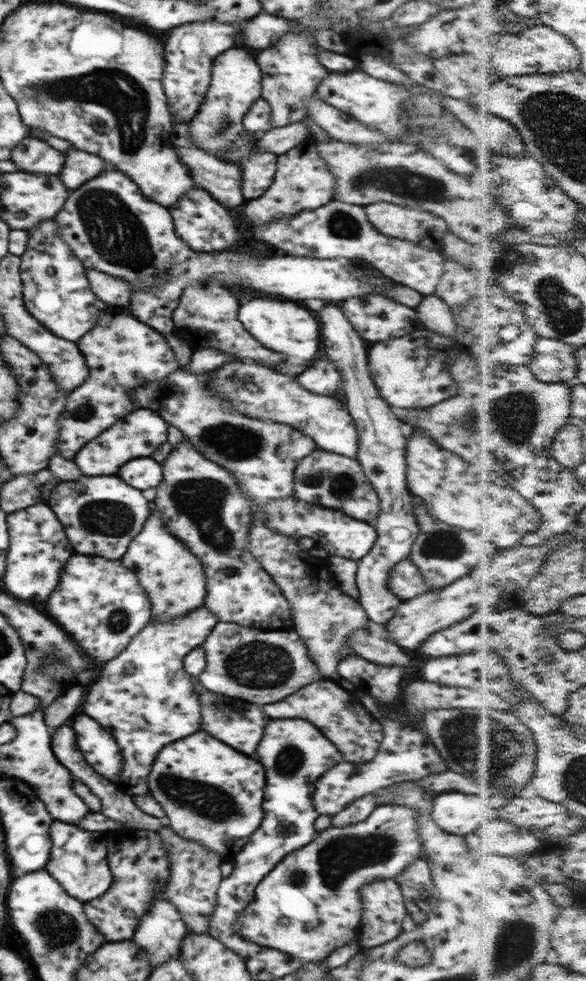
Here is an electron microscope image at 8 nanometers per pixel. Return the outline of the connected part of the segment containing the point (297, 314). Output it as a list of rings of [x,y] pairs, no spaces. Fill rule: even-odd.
[[[272,298],[250,300],[248,304],[242,305],[238,312],[238,320],[258,342],[262,342],[266,348],[274,352],[285,355],[289,361],[292,361],[292,358],[312,360],[316,358],[316,354],[321,354],[323,350],[321,328],[314,316],[316,316],[314,312],[310,314],[306,308],[300,308],[294,302],[278,302]]]

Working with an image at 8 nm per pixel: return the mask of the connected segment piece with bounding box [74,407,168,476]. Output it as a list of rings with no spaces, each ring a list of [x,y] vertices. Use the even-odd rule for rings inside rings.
[[[140,407],[130,416],[124,416],[114,426],[110,426],[106,432],[102,432],[96,440],[90,440],[74,458],[76,466],[88,474],[88,476],[112,476],[120,470],[122,464],[128,460],[134,460],[132,456],[150,456],[154,450],[160,448],[160,444],[166,442],[166,422],[152,410],[144,410]]]

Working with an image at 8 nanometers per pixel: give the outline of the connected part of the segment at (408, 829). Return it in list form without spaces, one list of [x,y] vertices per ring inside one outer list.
[[[377,806],[368,818],[350,826],[331,825],[314,840],[278,863],[255,888],[254,900],[237,915],[235,927],[249,940],[292,954],[299,960],[324,960],[338,947],[358,940],[361,933],[361,886],[375,880],[394,879],[415,860],[424,857],[418,832],[418,812],[406,806]]]

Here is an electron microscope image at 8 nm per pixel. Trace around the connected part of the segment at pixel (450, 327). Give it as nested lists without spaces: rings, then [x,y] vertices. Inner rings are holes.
[[[426,296],[422,304],[416,308],[418,318],[434,332],[448,334],[448,337],[455,340],[455,323],[453,312],[446,302],[442,302],[438,296]]]

